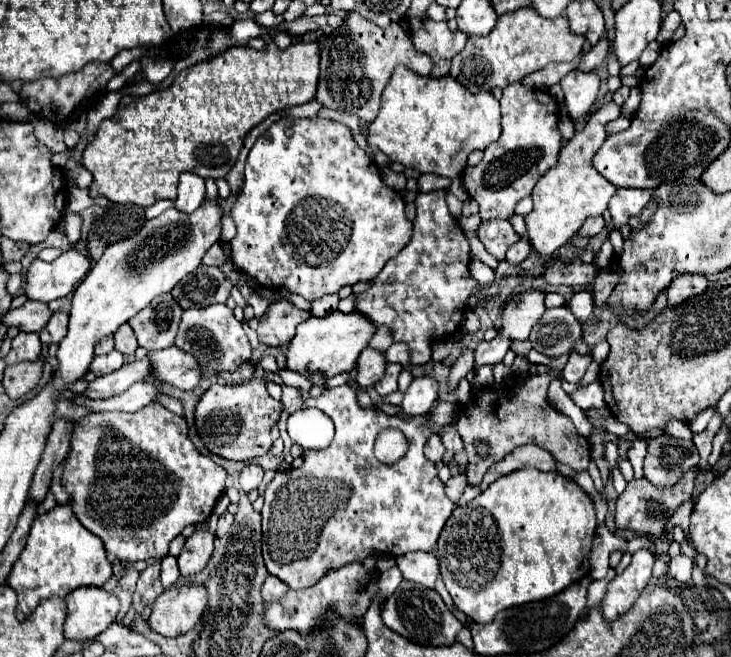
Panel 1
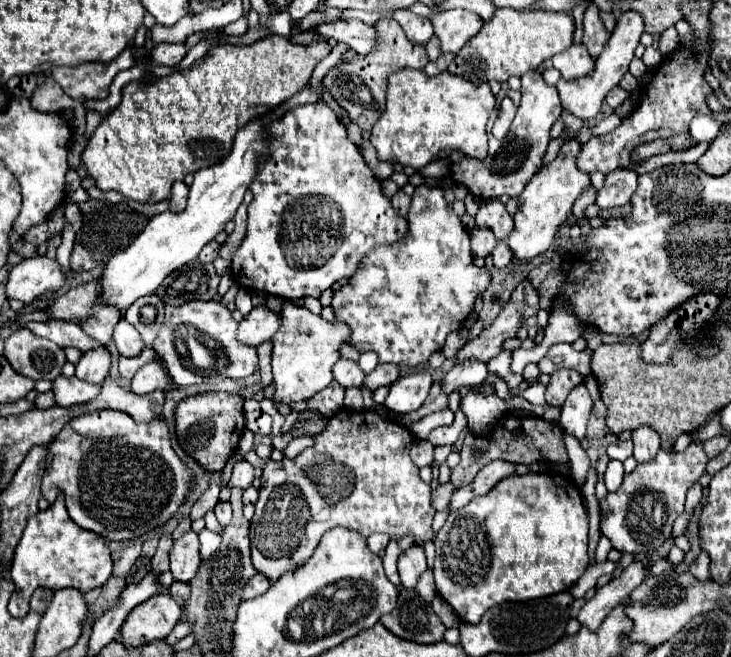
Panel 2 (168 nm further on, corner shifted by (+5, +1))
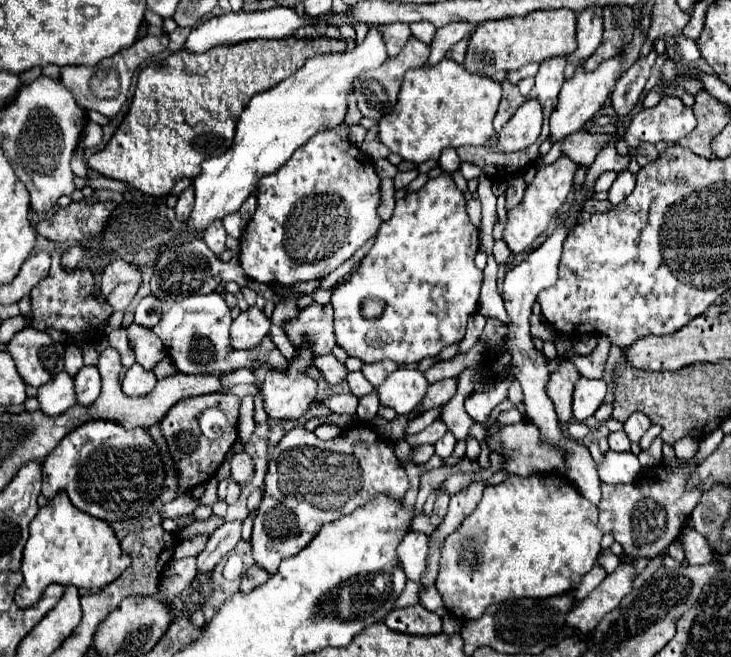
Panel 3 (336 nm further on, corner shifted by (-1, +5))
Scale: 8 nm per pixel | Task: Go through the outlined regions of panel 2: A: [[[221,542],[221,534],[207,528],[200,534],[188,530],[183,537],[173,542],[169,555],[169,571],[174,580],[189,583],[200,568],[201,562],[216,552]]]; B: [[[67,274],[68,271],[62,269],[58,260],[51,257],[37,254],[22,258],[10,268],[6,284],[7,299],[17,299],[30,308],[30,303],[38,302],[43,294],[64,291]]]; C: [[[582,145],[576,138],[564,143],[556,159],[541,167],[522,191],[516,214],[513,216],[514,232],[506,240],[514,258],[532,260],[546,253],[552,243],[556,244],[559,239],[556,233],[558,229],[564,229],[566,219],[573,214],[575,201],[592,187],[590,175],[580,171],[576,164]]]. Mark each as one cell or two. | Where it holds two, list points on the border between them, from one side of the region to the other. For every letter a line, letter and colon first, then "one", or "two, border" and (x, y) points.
A: two, border (199, 534), (199, 548), (201, 561)
B: one
C: one

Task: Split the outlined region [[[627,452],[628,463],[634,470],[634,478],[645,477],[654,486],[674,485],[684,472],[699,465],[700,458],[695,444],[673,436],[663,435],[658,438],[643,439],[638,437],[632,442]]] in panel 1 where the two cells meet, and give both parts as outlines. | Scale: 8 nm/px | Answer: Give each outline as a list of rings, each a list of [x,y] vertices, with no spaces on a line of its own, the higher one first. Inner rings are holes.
[[[666,434],[646,441],[643,473],[654,486],[674,485],[684,472],[699,465],[699,452],[693,441]]]
[[[638,437],[632,442],[627,452],[628,463],[631,463],[634,470],[634,478],[644,477],[643,464],[647,453],[647,441],[643,437]]]

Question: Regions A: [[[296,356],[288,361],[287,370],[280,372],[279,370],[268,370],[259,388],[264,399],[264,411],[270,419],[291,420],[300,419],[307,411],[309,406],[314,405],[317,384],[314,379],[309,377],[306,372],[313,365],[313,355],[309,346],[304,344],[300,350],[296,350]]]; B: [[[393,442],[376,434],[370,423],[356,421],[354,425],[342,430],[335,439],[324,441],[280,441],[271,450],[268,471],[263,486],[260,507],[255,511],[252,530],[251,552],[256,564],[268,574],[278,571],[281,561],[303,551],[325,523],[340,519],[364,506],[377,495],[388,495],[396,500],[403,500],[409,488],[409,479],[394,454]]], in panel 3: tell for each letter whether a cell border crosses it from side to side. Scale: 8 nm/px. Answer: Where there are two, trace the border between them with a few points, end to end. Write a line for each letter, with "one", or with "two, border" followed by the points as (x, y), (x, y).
A: one
B: one

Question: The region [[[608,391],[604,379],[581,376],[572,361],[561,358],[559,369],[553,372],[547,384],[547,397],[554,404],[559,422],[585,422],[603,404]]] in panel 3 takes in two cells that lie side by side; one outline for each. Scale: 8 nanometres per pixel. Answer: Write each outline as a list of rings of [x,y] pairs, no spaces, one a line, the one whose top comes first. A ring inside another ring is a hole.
[[[561,358],[559,369],[553,372],[547,384],[547,397],[554,404],[559,422],[568,424],[573,418],[573,392],[581,373],[572,361]]]
[[[580,376],[573,392],[573,418],[585,422],[592,417],[603,404],[608,391],[604,379],[592,379]]]

